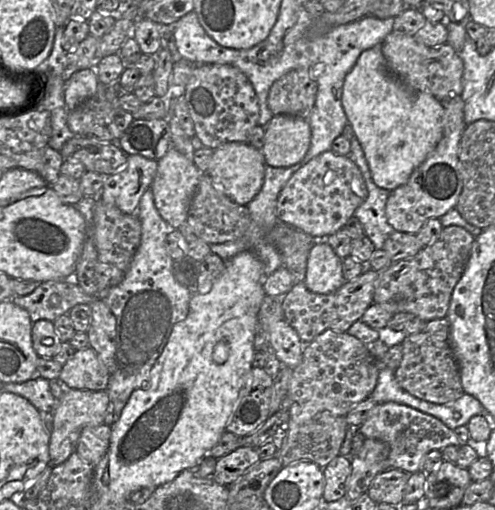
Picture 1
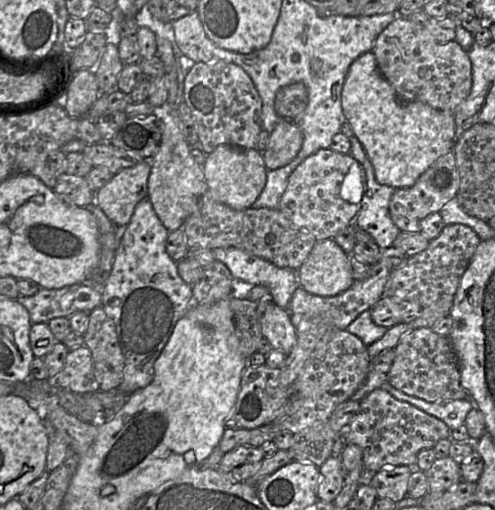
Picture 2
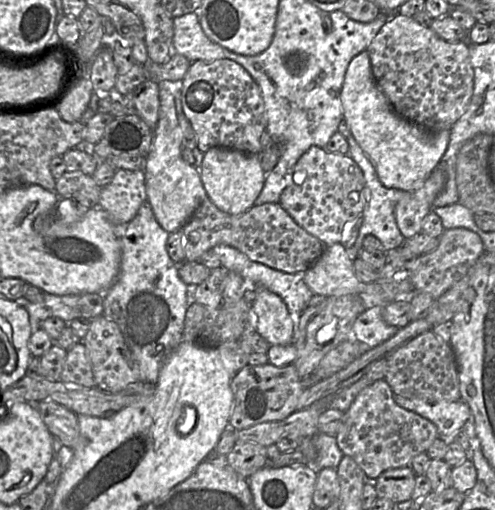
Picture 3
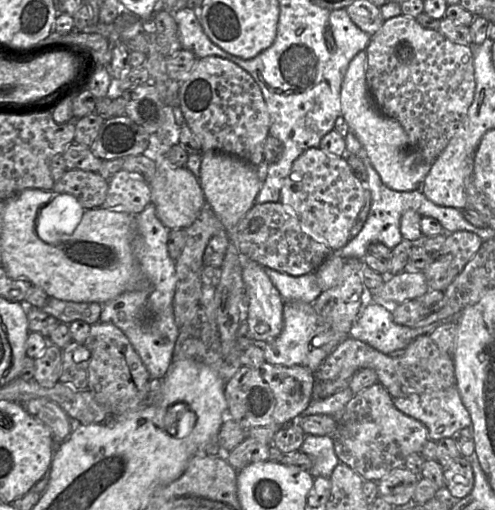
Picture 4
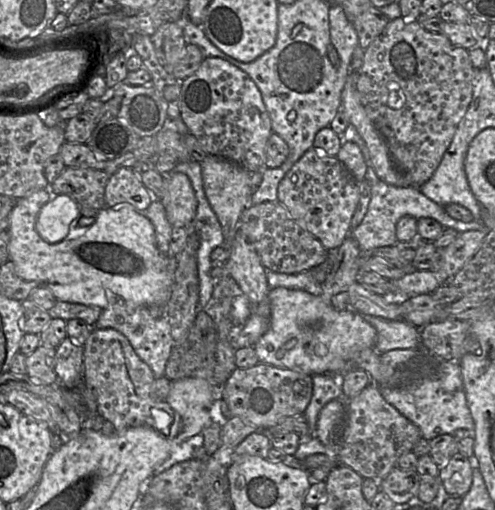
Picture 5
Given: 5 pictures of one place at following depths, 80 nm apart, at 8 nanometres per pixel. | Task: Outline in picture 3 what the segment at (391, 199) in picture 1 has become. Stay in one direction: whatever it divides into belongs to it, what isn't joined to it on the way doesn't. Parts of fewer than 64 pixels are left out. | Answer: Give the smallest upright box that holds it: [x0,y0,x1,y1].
[394,165,446,239]

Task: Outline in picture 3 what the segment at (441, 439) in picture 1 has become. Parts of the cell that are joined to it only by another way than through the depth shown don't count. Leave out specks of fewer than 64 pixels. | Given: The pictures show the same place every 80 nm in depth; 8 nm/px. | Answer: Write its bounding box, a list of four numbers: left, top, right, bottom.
[336,380,438,481]

